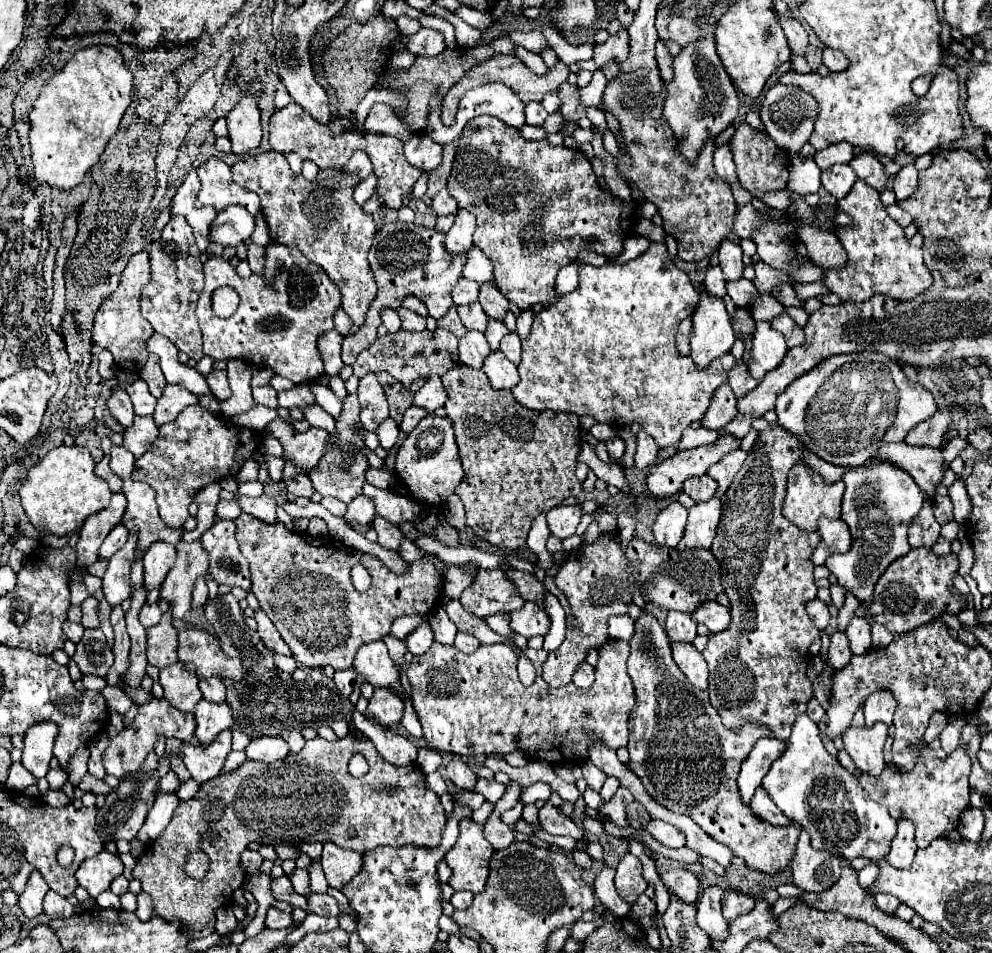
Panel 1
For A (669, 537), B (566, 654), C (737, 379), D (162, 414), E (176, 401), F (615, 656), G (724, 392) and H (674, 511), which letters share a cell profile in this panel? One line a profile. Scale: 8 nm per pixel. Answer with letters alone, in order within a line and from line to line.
A H
B
C
D E
F
G

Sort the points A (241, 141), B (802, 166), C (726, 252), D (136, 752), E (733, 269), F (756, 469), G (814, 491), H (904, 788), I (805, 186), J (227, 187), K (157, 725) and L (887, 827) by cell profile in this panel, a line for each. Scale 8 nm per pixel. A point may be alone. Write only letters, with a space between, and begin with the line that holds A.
A
B I
C E
D K
F
G
H
J
L

